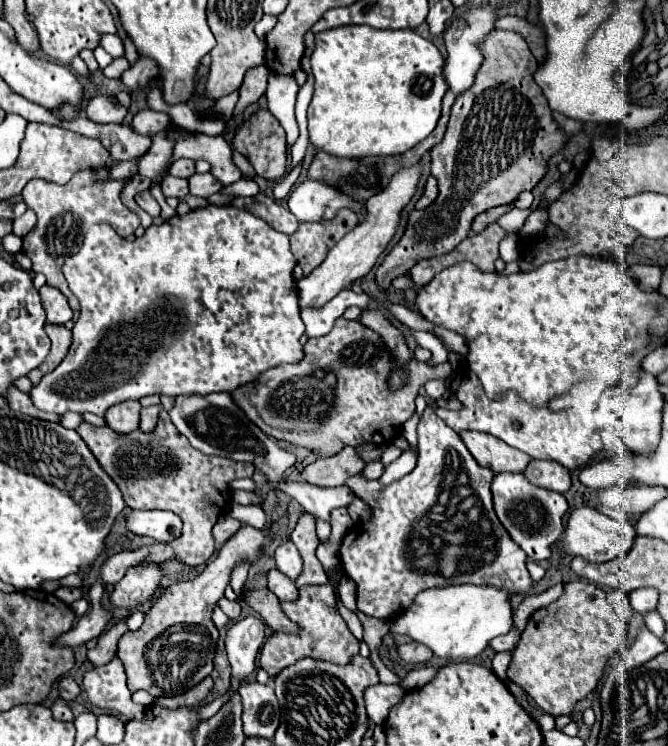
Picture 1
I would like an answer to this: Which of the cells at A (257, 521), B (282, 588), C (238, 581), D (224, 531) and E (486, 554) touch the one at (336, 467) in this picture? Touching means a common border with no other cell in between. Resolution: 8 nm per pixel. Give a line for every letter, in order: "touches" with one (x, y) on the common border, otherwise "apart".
A: apart
B: apart
C: apart
D: apart
E: touches (352, 476)

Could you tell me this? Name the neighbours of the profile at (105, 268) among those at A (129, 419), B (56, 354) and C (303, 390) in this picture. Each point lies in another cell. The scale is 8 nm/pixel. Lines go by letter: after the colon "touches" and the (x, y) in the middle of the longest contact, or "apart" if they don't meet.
A: touches (120, 403)
B: touches (60, 361)
C: touches (271, 368)

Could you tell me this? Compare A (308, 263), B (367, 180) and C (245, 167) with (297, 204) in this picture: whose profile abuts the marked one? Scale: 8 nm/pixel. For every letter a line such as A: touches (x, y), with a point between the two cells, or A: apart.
A: touches (333, 216)
B: touches (335, 188)
C: apart

